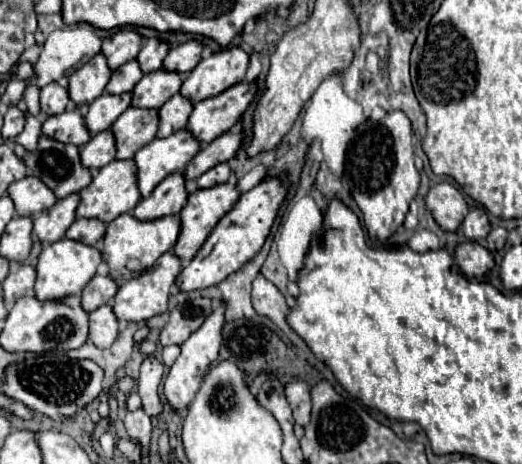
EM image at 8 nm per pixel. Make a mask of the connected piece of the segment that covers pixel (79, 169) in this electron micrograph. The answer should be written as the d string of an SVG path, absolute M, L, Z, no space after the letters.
M41 135L39 147L25 155L25 163L29 175L39 177L59 199L79 193L93 179L91 169L81 163L77 145L63 145L45 135Z

